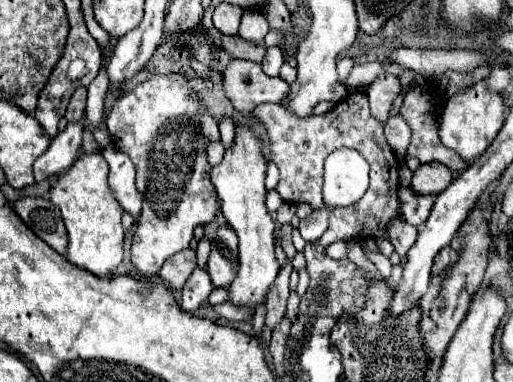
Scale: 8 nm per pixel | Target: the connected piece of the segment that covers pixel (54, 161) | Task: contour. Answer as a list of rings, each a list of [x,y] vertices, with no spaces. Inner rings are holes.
[[[84,117],[80,121],[68,123],[66,129],[52,139],[48,151],[40,155],[34,163],[36,181],[64,173],[64,169],[72,167],[72,163],[78,157],[78,149],[82,145],[82,133],[84,133]]]

